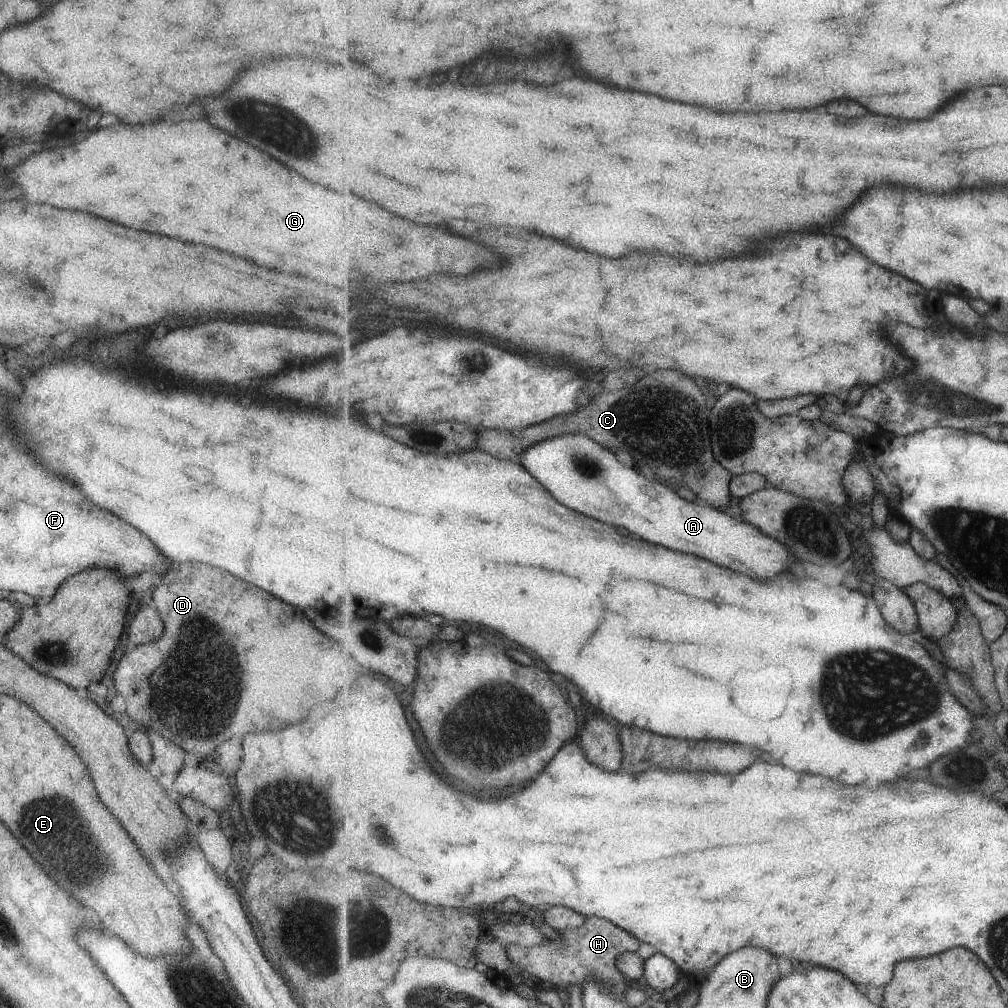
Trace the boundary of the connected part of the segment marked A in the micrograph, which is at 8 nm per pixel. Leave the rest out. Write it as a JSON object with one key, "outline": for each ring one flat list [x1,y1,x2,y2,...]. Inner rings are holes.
{"outline":[[563,434,551,440,531,444,518,454,519,460,561,500,561,504,603,520,617,528,629,528,647,542,661,544,681,552,693,552,715,564,727,566,755,578,767,578,787,568,789,546,763,532,757,524,735,519,722,509,701,506,681,498,670,484,651,480,637,468,629,468,619,458,583,434]]}

